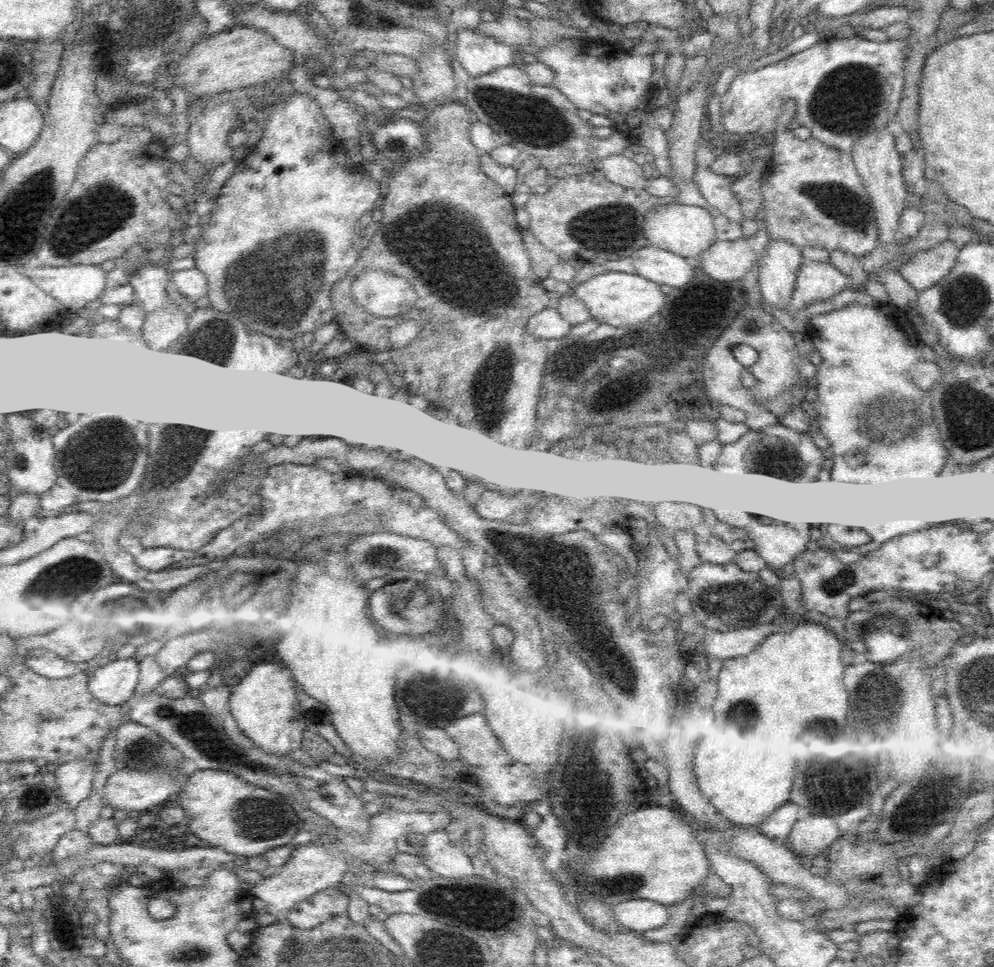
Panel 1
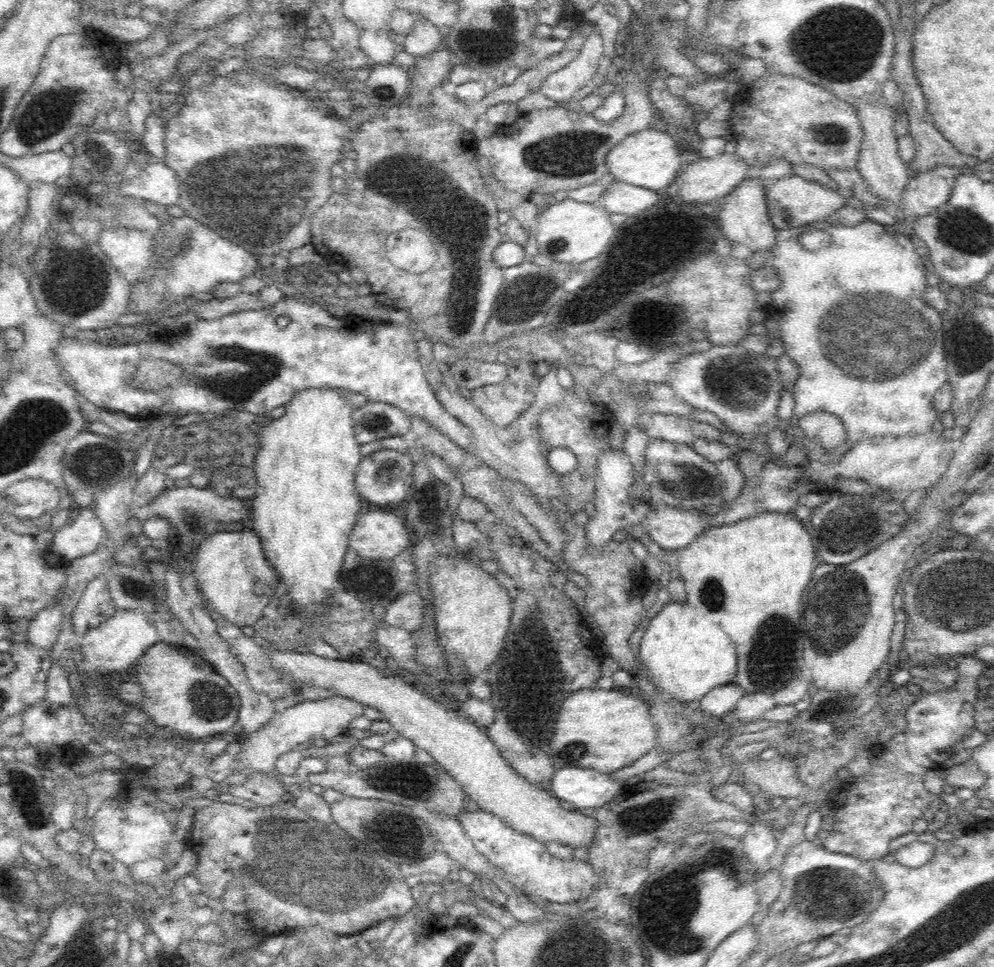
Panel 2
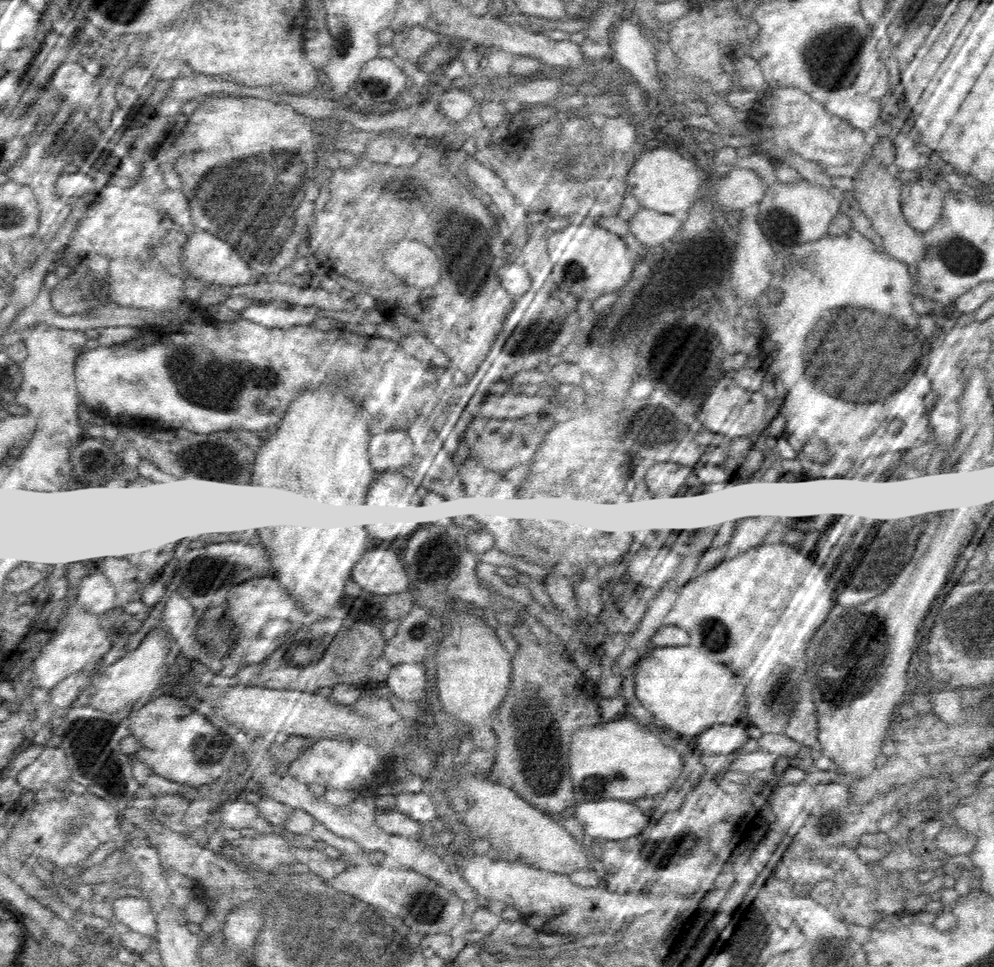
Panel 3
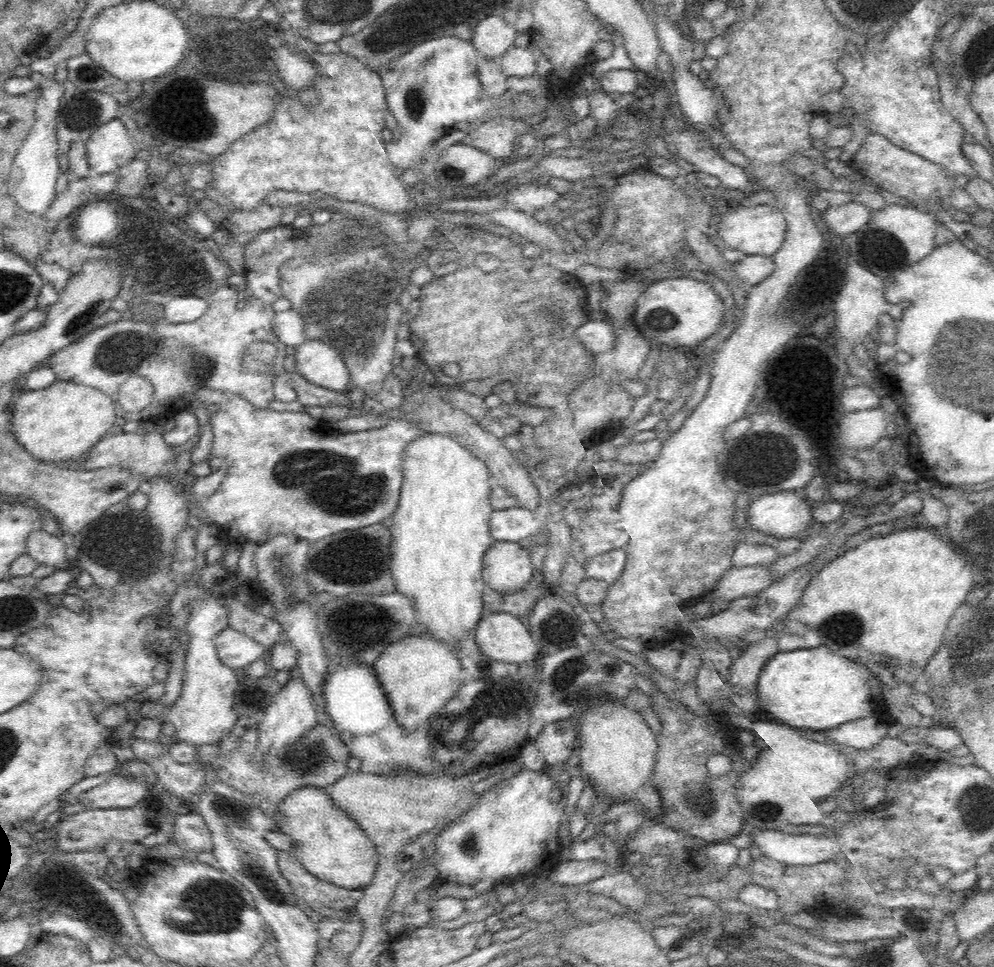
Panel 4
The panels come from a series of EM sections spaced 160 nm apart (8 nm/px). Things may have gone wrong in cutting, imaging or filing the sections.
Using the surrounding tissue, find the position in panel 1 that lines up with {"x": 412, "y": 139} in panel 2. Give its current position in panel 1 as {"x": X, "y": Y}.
{"x": 438, "y": 199}

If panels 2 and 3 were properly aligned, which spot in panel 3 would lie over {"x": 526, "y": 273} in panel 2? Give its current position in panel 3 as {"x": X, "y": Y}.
{"x": 541, "y": 297}

